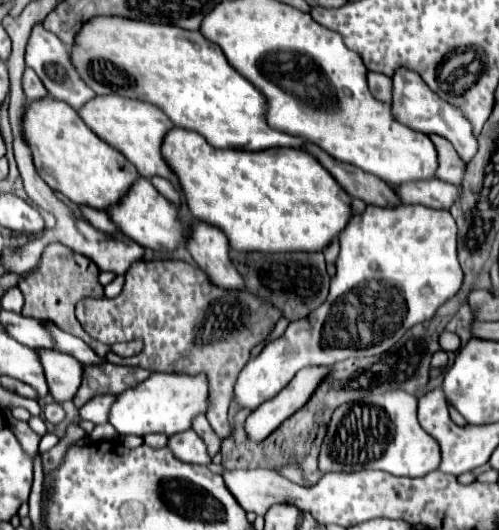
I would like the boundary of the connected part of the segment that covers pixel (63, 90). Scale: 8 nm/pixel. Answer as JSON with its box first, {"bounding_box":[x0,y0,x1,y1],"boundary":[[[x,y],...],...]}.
{"bounding_box":[25,23,95,109],"boundary":[[[37,23],[31,31],[31,37],[29,37],[29,43],[27,43],[27,53],[25,53],[25,63],[27,63],[27,67],[31,67],[39,75],[39,79],[43,81],[45,89],[49,91],[49,95],[53,99],[65,101],[73,109],[79,109],[83,103],[87,103],[89,99],[95,97],[95,93],[81,81],[75,67],[71,65],[69,49],[65,47],[65,43],[55,33],[49,33],[43,27],[43,23]]]}

